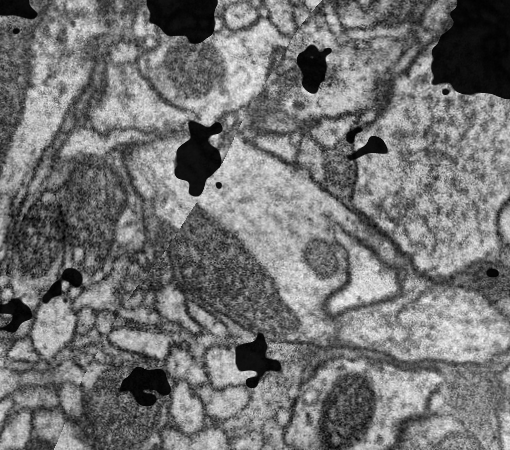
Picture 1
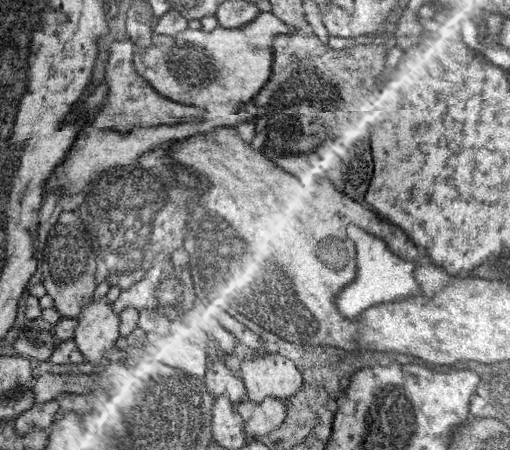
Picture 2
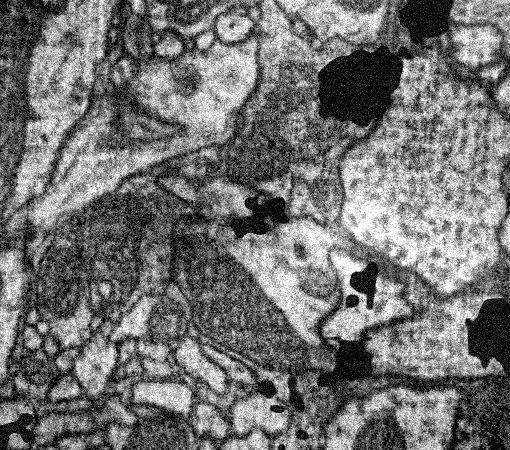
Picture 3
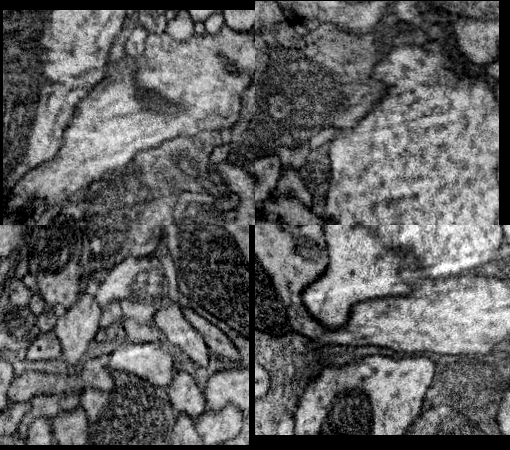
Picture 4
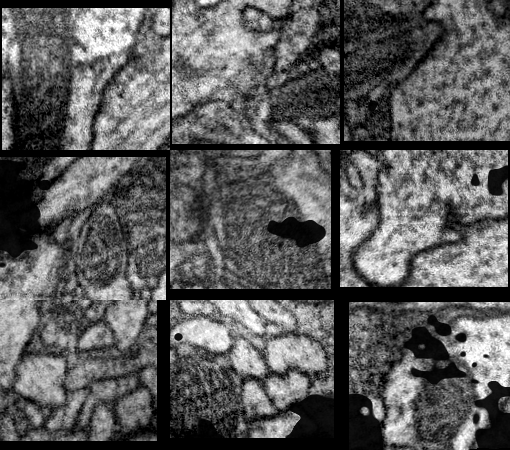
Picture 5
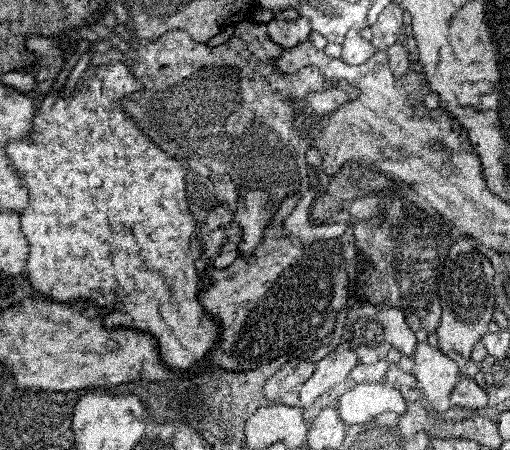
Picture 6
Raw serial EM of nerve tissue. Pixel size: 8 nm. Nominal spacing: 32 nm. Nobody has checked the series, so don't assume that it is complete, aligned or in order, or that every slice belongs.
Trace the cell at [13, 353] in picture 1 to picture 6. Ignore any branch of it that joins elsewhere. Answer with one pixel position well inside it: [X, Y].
[465, 394]

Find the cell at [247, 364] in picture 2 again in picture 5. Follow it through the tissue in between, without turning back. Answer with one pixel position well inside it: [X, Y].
[300, 352]

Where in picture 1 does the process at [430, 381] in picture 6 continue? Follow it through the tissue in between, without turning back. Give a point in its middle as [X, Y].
[55, 320]

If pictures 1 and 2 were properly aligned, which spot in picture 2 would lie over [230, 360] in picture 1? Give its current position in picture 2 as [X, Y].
[263, 370]

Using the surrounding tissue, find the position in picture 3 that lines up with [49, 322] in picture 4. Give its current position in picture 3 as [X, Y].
[67, 366]

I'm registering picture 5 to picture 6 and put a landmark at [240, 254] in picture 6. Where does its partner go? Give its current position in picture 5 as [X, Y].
[344, 177]

